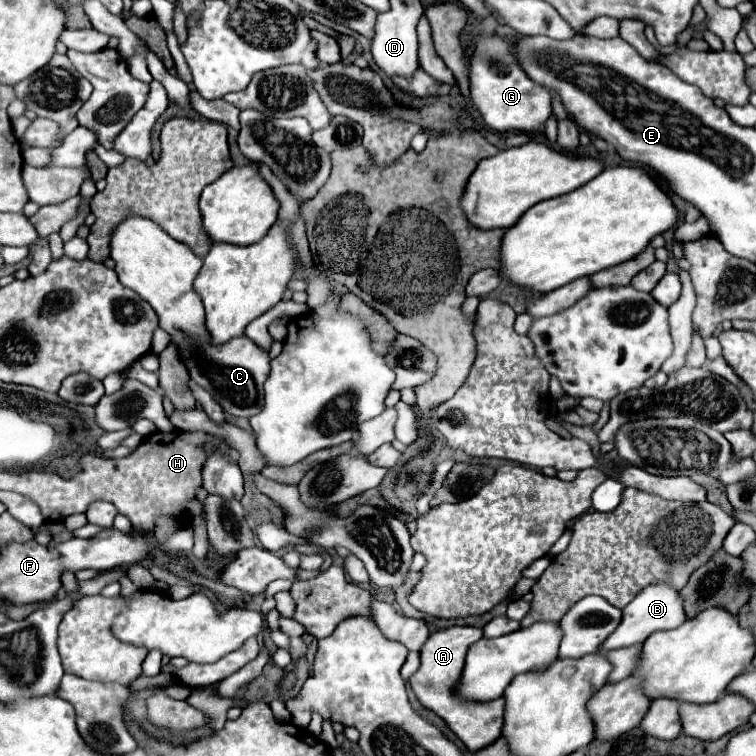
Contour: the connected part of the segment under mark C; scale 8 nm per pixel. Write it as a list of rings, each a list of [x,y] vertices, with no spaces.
[[[126,216],[110,234],[110,258],[116,262],[118,280],[140,294],[158,314],[160,328],[166,330],[180,348],[190,378],[206,388],[214,400],[232,416],[250,418],[264,406],[264,380],[270,374],[268,352],[258,348],[250,338],[232,338],[222,346],[208,344],[204,326],[204,306],[192,290],[192,282],[202,268],[198,258],[186,244],[170,238],[156,222],[142,216]]]

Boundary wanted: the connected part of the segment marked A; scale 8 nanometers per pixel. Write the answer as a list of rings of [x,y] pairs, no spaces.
[[[452,626],[430,634],[430,638],[424,642],[420,650],[420,668],[408,680],[418,702],[424,708],[432,710],[436,716],[440,716],[446,722],[446,726],[456,736],[460,736],[460,740],[466,744],[470,752],[478,752],[490,746],[494,738],[500,736],[502,710],[504,710],[502,698],[494,702],[464,702],[452,694],[452,686],[458,682],[460,672],[464,668],[466,650],[470,644],[474,644],[480,638],[482,638],[482,628],[474,628],[474,626]]]

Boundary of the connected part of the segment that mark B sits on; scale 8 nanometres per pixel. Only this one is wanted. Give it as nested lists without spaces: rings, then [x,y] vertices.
[[[666,584],[646,586],[646,590],[642,590],[622,610],[622,622],[620,622],[618,630],[614,630],[614,634],[610,634],[610,638],[606,638],[606,642],[602,642],[602,646],[598,648],[598,652],[600,654],[606,654],[606,652],[616,650],[616,648],[628,648],[628,646],[634,646],[634,644],[642,644],[650,634],[654,634],[658,630],[678,628],[684,620],[686,620],[686,616],[684,616],[682,598],[680,598],[678,590],[674,590],[674,588],[666,586]]]

